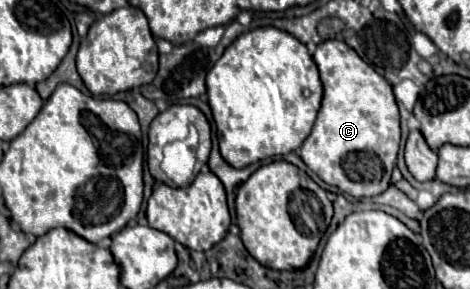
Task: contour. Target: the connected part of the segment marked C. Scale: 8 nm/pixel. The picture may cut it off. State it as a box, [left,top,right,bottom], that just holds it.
[300,40,400,198]

